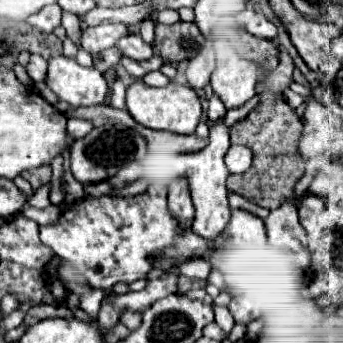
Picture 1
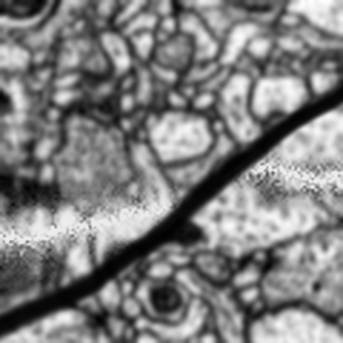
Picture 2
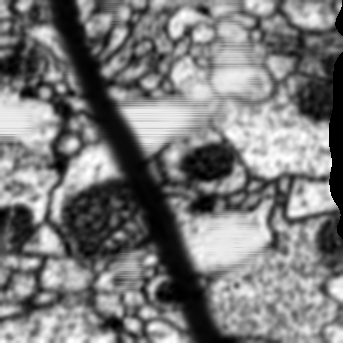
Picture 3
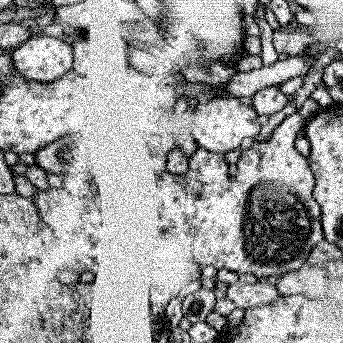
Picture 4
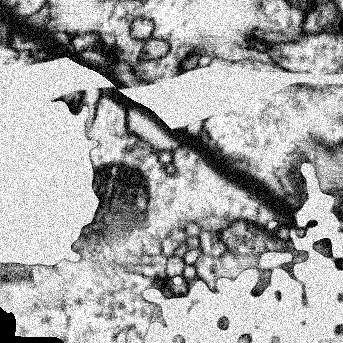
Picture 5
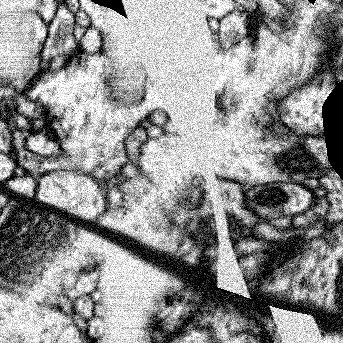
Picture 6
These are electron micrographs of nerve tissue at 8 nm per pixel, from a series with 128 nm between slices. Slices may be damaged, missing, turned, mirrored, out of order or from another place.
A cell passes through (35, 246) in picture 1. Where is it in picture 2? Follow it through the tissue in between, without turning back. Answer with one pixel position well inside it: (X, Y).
(321, 269)

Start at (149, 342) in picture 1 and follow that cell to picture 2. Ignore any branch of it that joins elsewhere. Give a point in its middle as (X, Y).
(162, 301)

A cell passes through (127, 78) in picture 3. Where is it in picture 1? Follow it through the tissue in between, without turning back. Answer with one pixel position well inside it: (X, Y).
(130, 46)

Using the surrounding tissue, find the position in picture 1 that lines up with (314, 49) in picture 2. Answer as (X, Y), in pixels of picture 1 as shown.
(33, 28)

